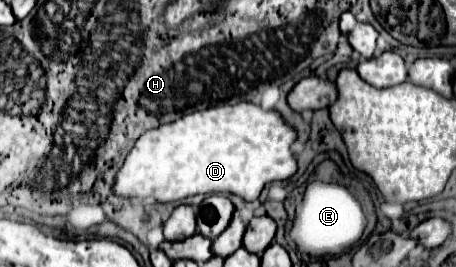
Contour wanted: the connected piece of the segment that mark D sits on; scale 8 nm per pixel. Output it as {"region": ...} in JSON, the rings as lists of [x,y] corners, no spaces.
{"region":[[[238,102],[234,106],[214,106],[202,112],[186,114],[170,124],[144,132],[130,150],[124,166],[120,168],[114,184],[114,192],[124,198],[156,198],[158,202],[176,202],[194,194],[230,192],[244,200],[256,200],[262,188],[276,180],[288,180],[298,170],[292,144],[298,132],[290,126],[280,112],[264,110],[252,102]]]}

